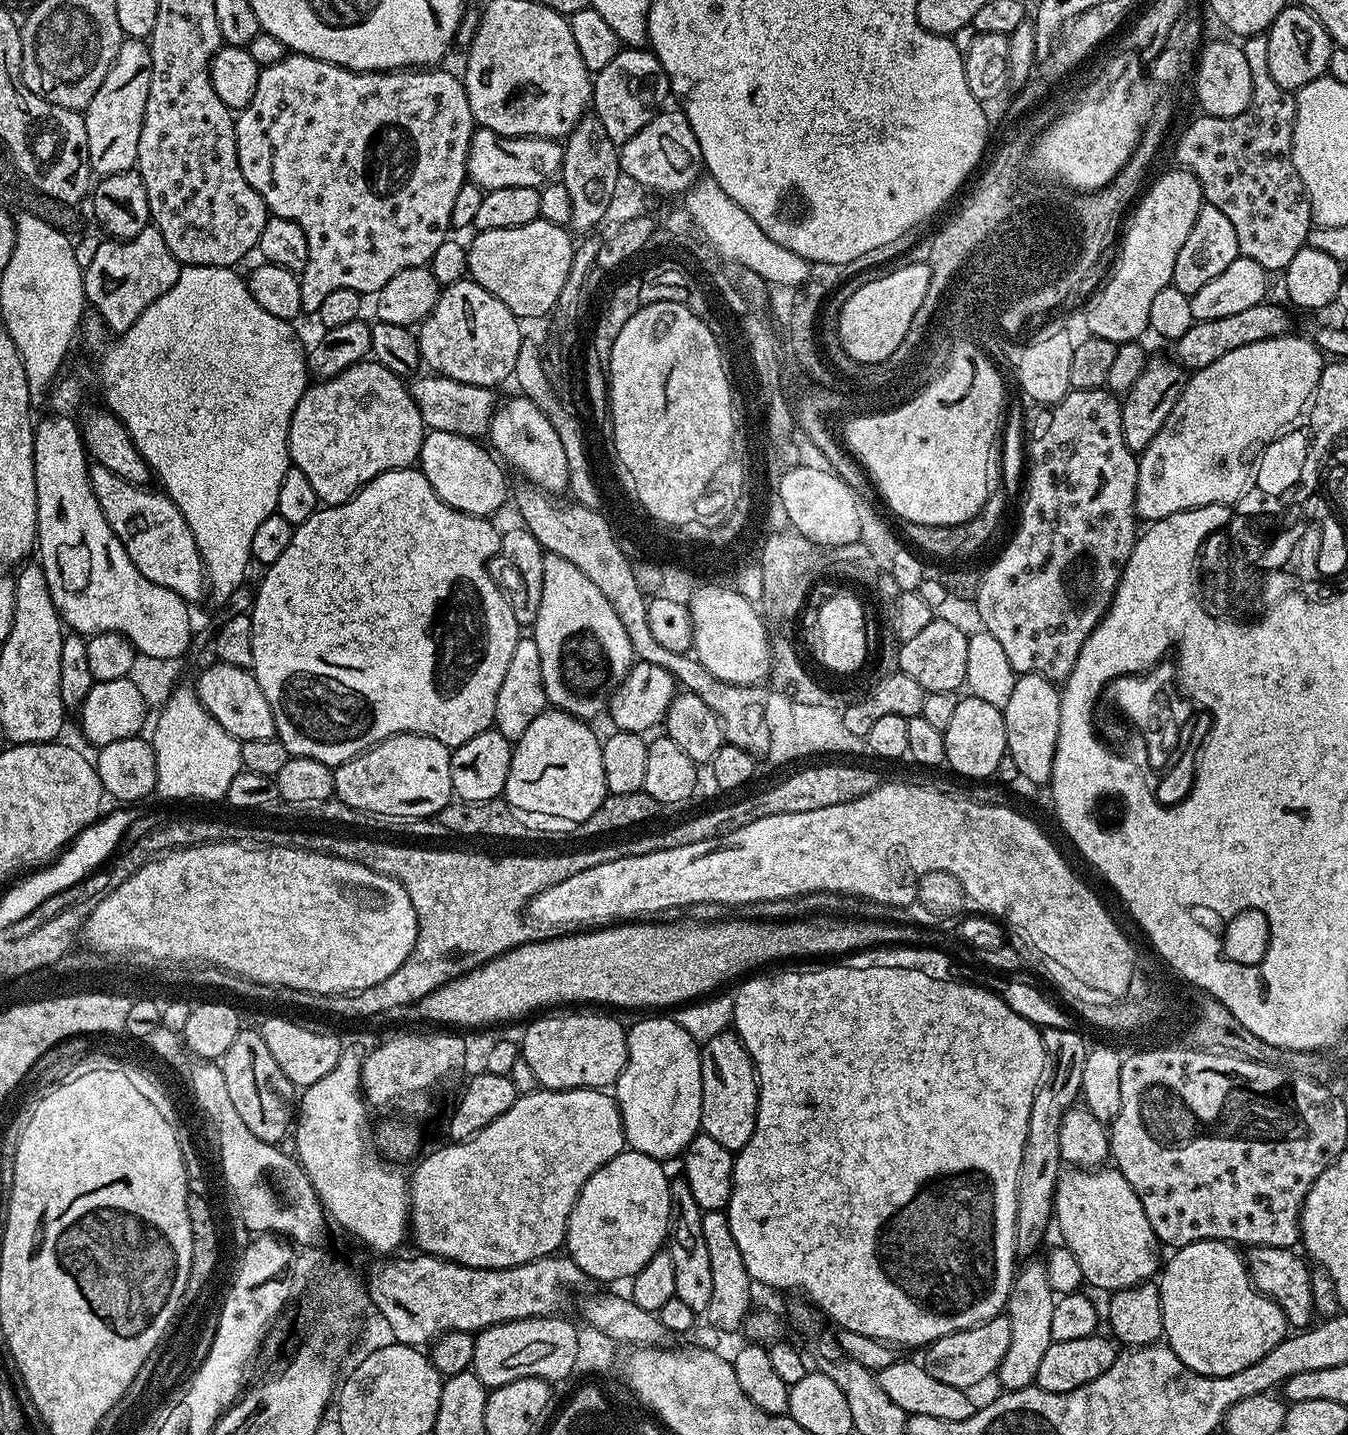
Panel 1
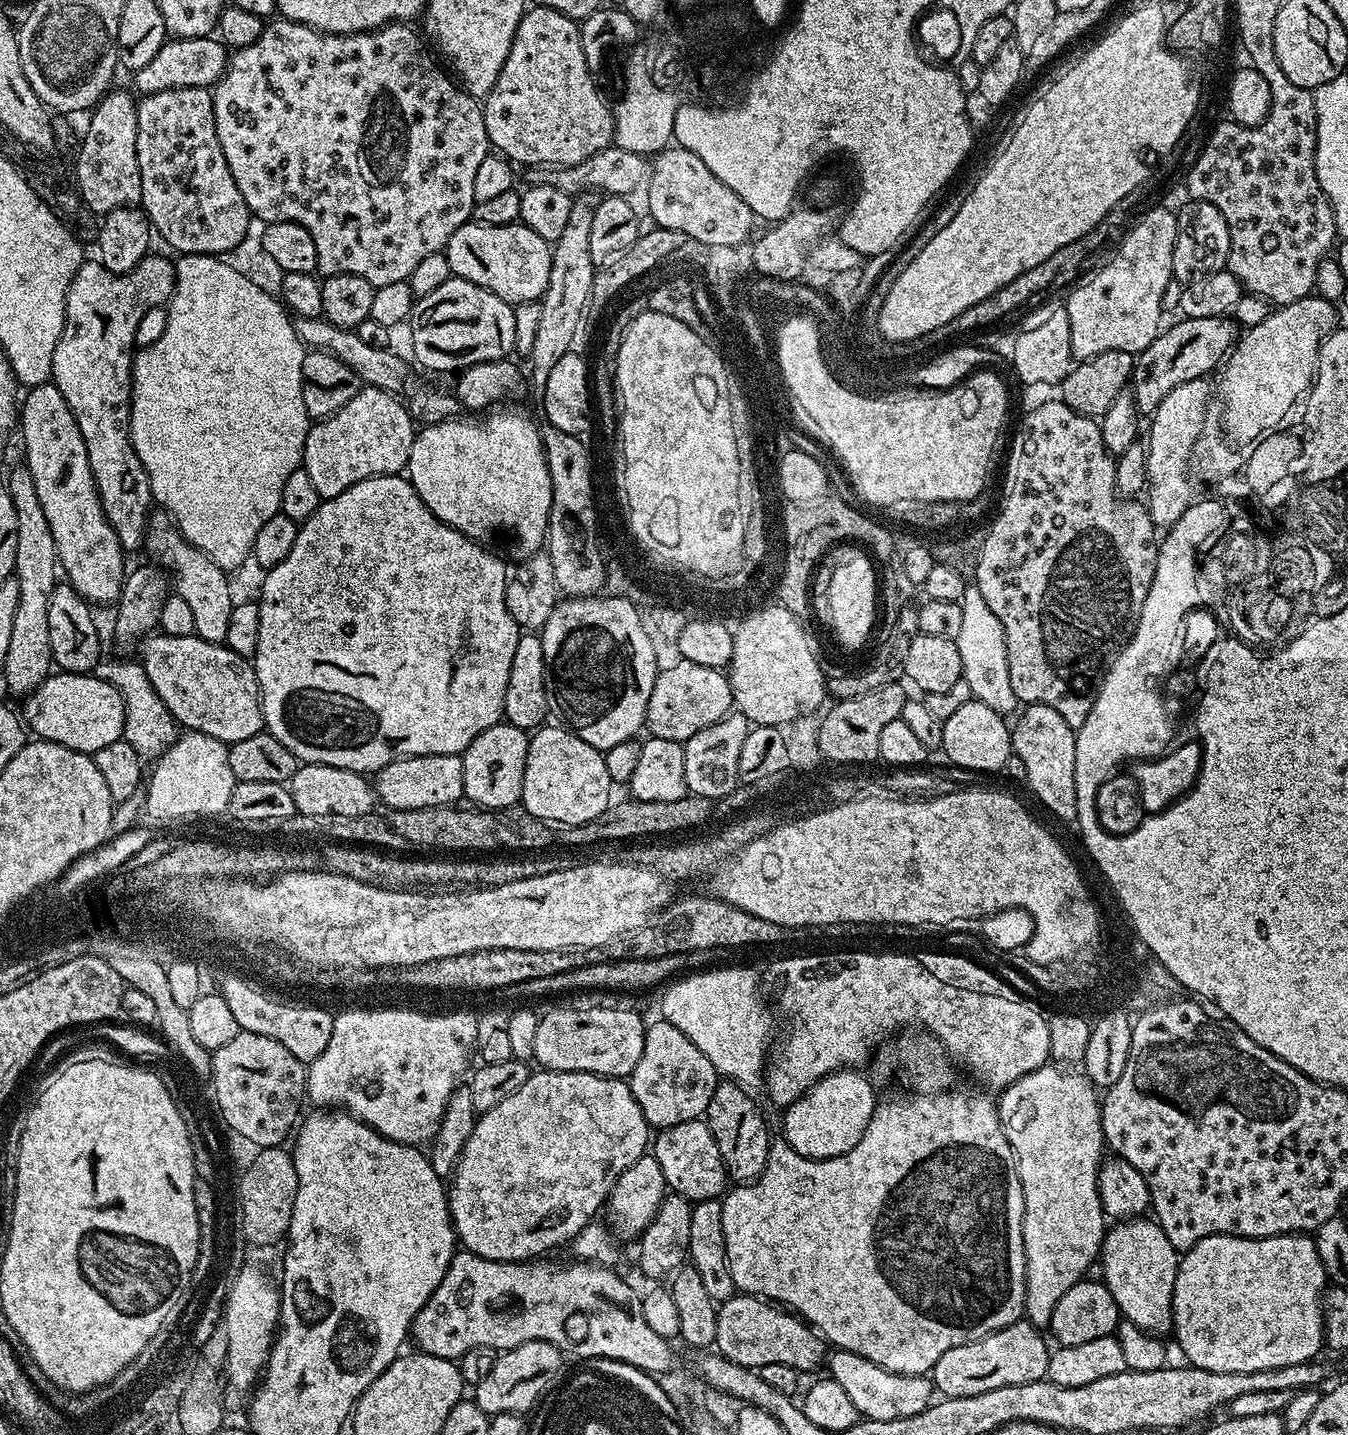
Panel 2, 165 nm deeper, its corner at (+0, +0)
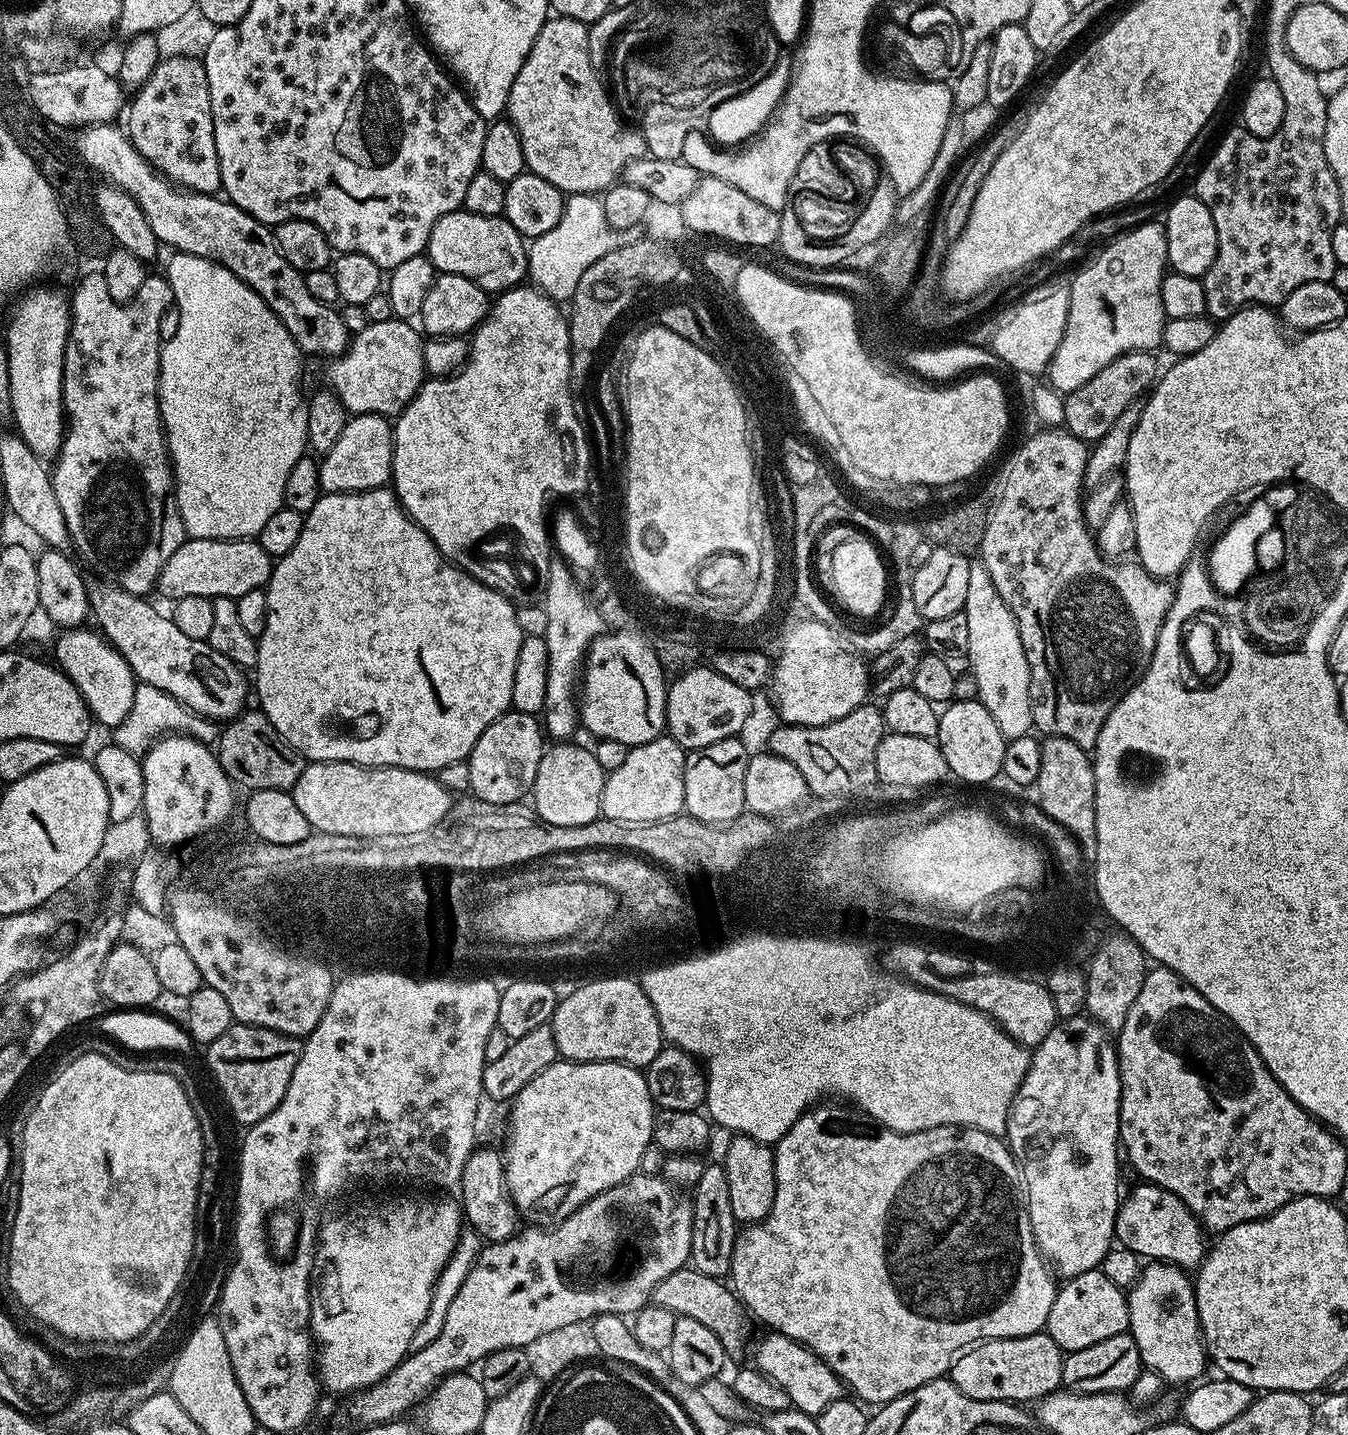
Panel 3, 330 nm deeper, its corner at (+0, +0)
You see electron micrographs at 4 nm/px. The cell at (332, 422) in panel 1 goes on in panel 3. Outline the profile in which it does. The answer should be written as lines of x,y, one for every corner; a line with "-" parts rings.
378,414
353,415
346,422
338,442
329,452
323,453
319,461
320,487
325,493
330,492
365,492
371,488
383,488
392,479
392,430
389,417

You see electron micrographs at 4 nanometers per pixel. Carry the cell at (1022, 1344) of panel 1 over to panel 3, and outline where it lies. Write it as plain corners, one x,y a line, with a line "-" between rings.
1081,1014
1061,1019
1052,1027
1050,1034
1046,1034
1046,1038
1042,1038
1042,1042
1036,1045
1031,1053
1026,1078
1022,1082
1022,1086
1018,1086
1016,1097
1008,1111
1006,1143
1011,1148
1013,1156
1016,1157
1016,1163
1020,1165
1020,1173
1024,1175
1028,1191
1030,1226
1040,1255
1050,1265
1051,1271
1060,1278
1071,1278
1078,1274
1097,1271
1103,1265
1108,1252
1114,1248
1116,1215
1122,1199
1122,1191
1120,1192
1120,1160
1122,1164
1122,1156
1118,1151
1120,1144
1120,1057
1117,1045
1107,1028
1096,1023
1089,1015

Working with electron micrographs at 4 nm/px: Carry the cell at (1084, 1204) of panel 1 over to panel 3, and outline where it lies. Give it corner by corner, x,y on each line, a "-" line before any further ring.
1145,1263
1126,1295
1128,1332
1138,1342
1141,1365
1159,1374
1169,1385
1188,1386
1199,1381
1209,1358
1200,1334
1196,1289
1189,1273
1177,1264

